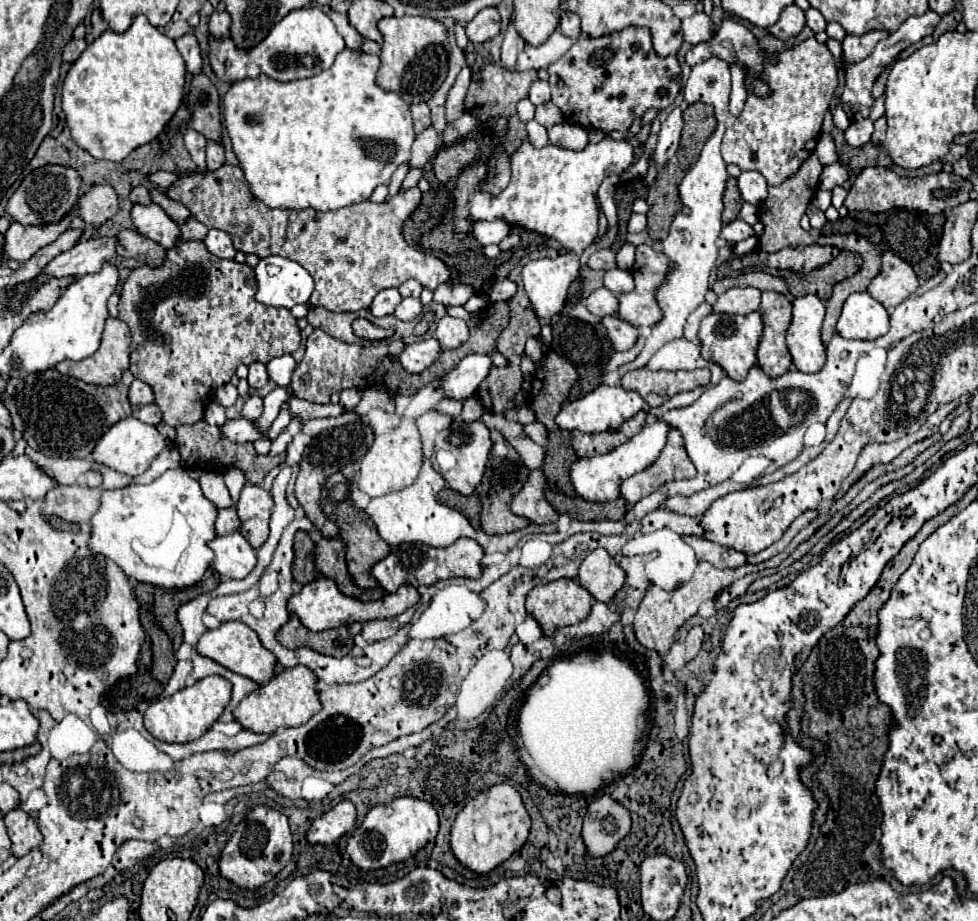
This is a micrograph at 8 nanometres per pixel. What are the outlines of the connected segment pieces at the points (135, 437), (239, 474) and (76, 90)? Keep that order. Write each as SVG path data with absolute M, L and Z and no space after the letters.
M127 417L119 423L115 423L95 445L93 449L93 459L101 465L107 465L119 473L137 477L141 473L145 473L151 465L151 461L165 449L165 441L159 435L157 427L141 423L137 417Z
M233 467L233 469L227 469L227 471L225 471L225 483L227 483L229 493L231 497L233 497L234 504L236 504L237 497L239 497L239 493L241 493L243 485L247 483L245 473L243 473L241 469L235 469L235 467Z
M137 15L125 33L105 31L99 39L87 45L81 57L73 63L63 83L63 111L71 135L79 147L89 151L95 159L123 161L133 149L151 143L167 127L183 101L185 61L175 47L175 41L155 29L145 15Z

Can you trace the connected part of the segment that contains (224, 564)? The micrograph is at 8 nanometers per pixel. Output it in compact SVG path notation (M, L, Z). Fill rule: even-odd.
M241 533L215 537L209 547L215 551L213 567L227 579L245 579L257 565L255 549Z

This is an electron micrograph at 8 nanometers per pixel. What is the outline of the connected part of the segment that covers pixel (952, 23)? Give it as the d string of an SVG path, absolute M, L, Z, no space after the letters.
M951 11L951 13L947 13L947 15L943 15L941 17L941 23L937 25L937 29L933 31L933 39L939 39L943 33L947 33L947 31L955 31L955 27L959 25L959 21L961 21L961 13L959 11Z

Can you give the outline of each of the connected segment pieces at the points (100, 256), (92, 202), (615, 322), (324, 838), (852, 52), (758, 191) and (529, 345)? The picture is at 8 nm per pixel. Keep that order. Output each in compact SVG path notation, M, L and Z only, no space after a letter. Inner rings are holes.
M95 237L89 241L79 241L69 251L57 255L43 269L43 273L55 277L63 277L63 275L83 277L89 273L99 273L99 269L105 263L115 261L117 245L119 245L117 237Z
M93 185L79 197L79 217L89 225L103 225L117 209L117 195L111 185Z
M615 315L603 317L603 325L607 327L609 339L617 351L629 351L639 337L639 331L633 325L629 325L627 321L623 321Z
M341 801L331 811L315 819L307 831L307 843L311 845L333 845L343 835L351 833L355 827L357 815L355 805L351 801Z
M869 31L865 35L859 35L859 37L853 37L853 35L847 35L845 41L843 41L843 57L845 57L845 63L847 65L853 65L853 63L859 63L863 61L865 57L871 55L873 47L885 39L889 33L887 31Z
M743 171L737 181L743 201L761 205L767 199L767 181L759 171Z
M531 337L527 340L525 344L525 353L527 353L528 357L535 363L543 357L543 352L540 347L539 341Z

